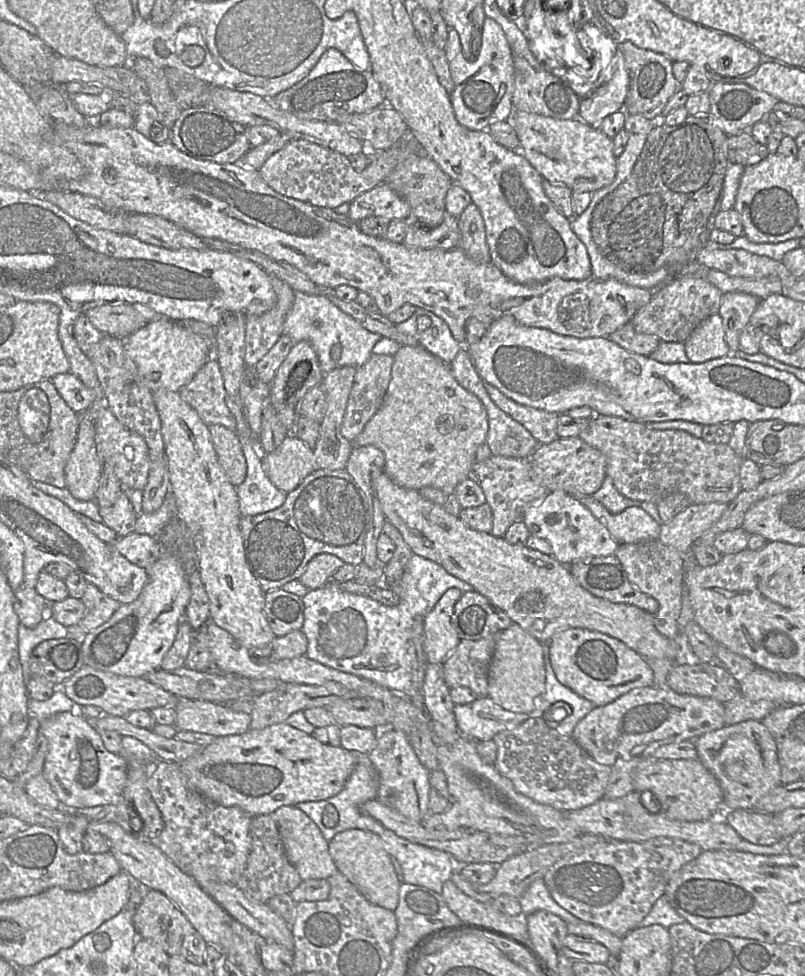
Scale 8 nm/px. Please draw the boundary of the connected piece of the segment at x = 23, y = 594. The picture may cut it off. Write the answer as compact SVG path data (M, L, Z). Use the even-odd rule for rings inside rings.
M24 585L13 591L14 610L20 623L27 628L35 628L47 615L48 602L42 597L36 588L28 588Z

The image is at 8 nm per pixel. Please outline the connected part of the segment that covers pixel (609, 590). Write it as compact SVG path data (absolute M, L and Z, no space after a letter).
M614 555L577 560L568 565L568 569L578 584L596 597L630 604L651 614L659 608L657 600L642 593L629 581Z

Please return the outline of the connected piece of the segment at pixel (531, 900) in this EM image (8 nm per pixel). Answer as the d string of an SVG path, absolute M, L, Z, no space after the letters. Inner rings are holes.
M537 879L530 884L528 889L518 899L522 909L522 917L543 910L558 916L566 923L583 923L579 918L562 908L550 895L543 879Z

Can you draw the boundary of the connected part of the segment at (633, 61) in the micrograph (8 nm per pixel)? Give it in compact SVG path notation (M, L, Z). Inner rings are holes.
M623 42L620 50L629 74L629 89L622 111L641 115L652 121L661 121L664 107L680 89L680 84L673 75L673 61L661 53L638 48L631 42Z

